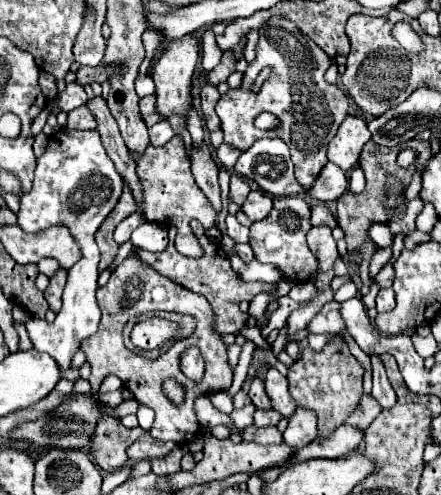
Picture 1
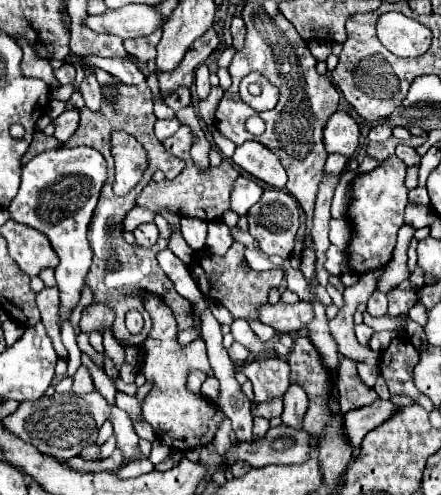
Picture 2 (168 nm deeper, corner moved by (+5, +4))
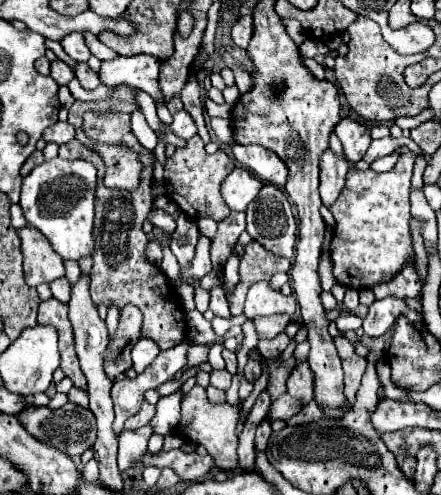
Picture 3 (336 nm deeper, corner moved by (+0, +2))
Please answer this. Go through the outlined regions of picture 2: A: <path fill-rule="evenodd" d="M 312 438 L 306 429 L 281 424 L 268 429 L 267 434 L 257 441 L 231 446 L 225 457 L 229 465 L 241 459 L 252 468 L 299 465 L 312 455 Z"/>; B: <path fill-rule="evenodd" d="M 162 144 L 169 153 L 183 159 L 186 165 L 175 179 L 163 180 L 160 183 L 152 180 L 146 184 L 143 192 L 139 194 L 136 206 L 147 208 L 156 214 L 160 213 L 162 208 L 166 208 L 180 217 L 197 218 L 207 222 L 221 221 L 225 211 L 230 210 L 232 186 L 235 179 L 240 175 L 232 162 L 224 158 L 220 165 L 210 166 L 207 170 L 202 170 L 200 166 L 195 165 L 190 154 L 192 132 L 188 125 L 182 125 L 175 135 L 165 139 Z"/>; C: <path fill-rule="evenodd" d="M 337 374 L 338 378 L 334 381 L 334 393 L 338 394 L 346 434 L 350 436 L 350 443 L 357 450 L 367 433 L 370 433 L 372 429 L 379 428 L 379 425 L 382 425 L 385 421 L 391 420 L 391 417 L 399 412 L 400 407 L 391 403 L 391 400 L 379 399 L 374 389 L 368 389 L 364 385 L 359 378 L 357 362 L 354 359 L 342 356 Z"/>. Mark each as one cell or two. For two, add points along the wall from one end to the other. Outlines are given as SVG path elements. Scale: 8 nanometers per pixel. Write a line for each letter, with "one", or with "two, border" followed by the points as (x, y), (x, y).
A: one
B: one
C: two, border (378, 399), (348, 410), (343, 414)

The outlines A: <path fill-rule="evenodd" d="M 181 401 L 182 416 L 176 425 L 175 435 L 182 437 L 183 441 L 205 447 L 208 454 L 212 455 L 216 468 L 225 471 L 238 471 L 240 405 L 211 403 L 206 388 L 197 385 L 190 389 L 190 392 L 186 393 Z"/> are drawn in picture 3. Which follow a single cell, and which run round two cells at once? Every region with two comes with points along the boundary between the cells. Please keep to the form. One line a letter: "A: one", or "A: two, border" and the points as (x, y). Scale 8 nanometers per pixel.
A: one

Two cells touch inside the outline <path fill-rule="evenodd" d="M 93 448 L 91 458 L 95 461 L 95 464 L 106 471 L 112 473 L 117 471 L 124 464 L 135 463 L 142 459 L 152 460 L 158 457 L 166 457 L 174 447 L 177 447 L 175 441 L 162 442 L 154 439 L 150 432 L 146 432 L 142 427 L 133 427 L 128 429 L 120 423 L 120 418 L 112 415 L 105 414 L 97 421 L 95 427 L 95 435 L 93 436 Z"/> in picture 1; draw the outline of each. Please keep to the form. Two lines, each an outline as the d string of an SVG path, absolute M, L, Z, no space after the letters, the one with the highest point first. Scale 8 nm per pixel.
M105 414L97 421L95 427L95 448L92 450L91 458L107 473L117 471L124 464L130 463L127 449L144 433L147 432L142 427L128 429L120 423L119 417Z
M147 432L127 449L127 454L130 462L135 463L142 459L152 460L158 457L166 457L174 447L177 447L175 441L162 442L154 439L150 432Z

